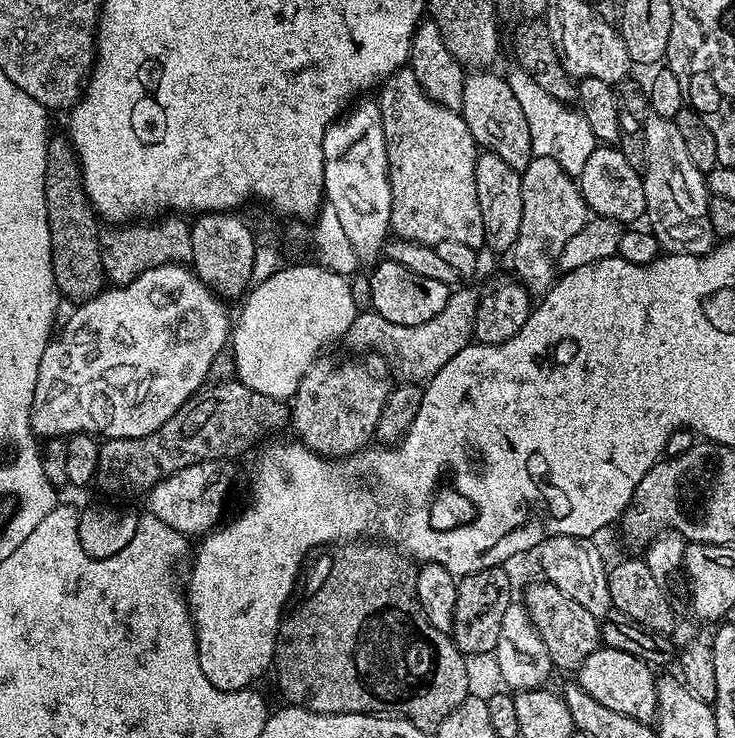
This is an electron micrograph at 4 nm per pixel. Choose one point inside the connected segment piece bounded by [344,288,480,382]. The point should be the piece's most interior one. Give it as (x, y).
(417, 352)

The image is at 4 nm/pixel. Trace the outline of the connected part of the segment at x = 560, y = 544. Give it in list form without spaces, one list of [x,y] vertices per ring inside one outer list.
[[[555,536],[544,541],[538,549],[540,568],[544,571],[543,579],[558,586],[566,598],[574,598],[578,606],[590,610],[598,618],[604,618],[613,611],[610,590],[608,589],[608,568],[600,557],[598,549],[591,539],[582,536]]]

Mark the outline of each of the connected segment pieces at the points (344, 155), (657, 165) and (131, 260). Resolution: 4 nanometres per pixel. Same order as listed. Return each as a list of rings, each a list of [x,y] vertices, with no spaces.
[[[372,98],[353,103],[324,135],[324,194],[338,213],[342,230],[350,237],[354,254],[358,254],[361,262],[376,262],[381,259],[390,236],[392,195],[382,114],[379,103],[368,99]]]
[[[649,114],[644,118],[644,166],[642,169],[644,177],[644,193],[646,194],[647,227],[656,236],[659,247],[668,254],[686,254],[687,256],[704,256],[712,251],[714,237],[710,218],[708,217],[708,201],[710,193],[705,180],[705,173],[690,162],[690,153],[687,152],[682,142],[682,134],[678,134],[678,126],[675,119],[655,116]]]
[[[168,214],[155,222],[129,222],[109,229],[109,232],[107,229],[100,233],[100,253],[105,277],[113,285],[128,284],[151,268],[167,264],[187,265],[191,261],[190,224],[179,215]]]

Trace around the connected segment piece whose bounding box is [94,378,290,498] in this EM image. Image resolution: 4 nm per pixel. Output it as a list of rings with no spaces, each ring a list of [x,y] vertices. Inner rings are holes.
[[[236,378],[224,380],[221,384],[211,384],[201,388],[169,420],[162,422],[162,426],[158,430],[154,430],[142,438],[105,439],[100,444],[98,466],[94,477],[95,487],[98,486],[102,491],[109,492],[112,495],[109,497],[112,498],[132,496],[135,492],[144,494],[170,474],[174,474],[178,470],[186,470],[186,466],[194,466],[198,462],[207,460],[223,461],[224,456],[236,456],[239,452],[246,451],[247,448],[255,449],[261,442],[283,433],[280,431],[289,427],[290,408],[285,401],[275,400],[258,393],[257,390],[248,389]]]

